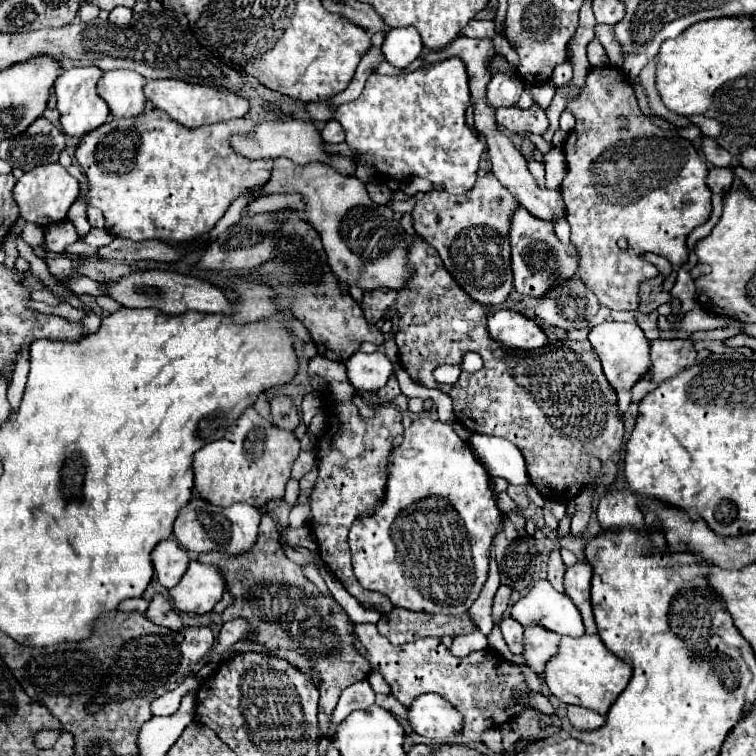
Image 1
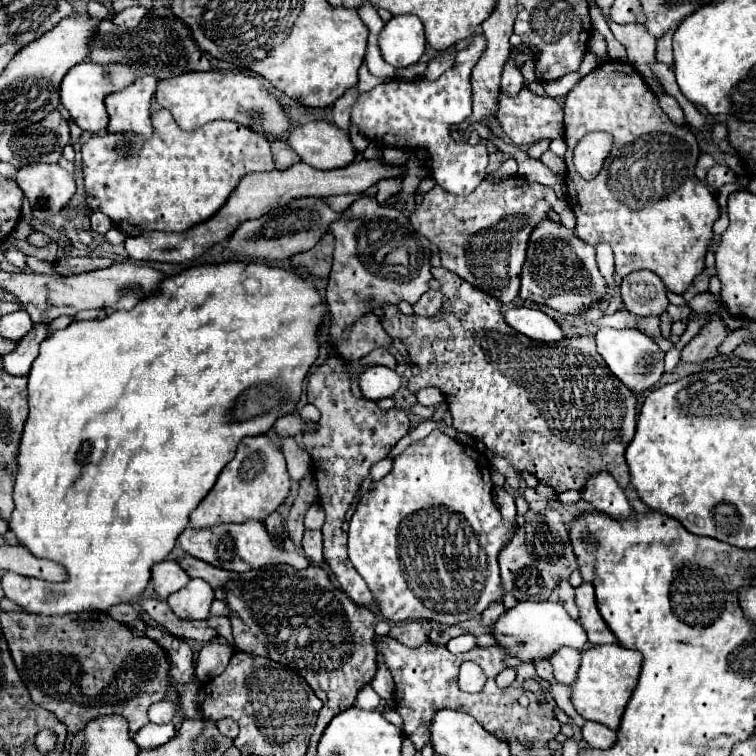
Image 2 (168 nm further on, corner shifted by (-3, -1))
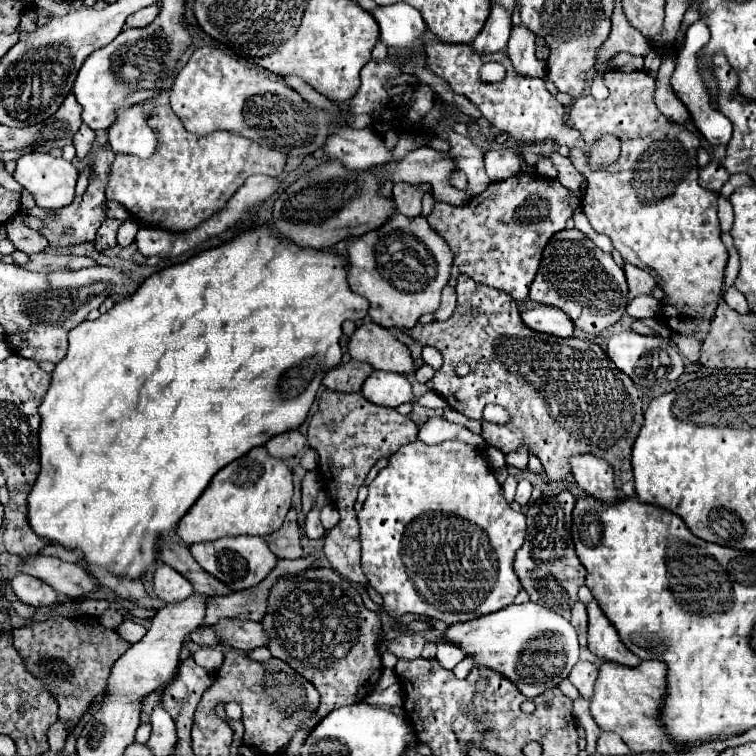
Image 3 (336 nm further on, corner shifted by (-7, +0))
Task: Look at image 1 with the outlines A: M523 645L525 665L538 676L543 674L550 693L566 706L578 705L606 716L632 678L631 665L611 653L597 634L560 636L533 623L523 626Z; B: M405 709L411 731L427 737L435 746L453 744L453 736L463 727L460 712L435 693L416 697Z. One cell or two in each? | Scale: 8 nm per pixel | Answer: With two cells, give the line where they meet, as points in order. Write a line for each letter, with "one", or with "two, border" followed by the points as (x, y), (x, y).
A: two, border (561, 636), (557, 650), (545, 663), (543, 673)
B: one

